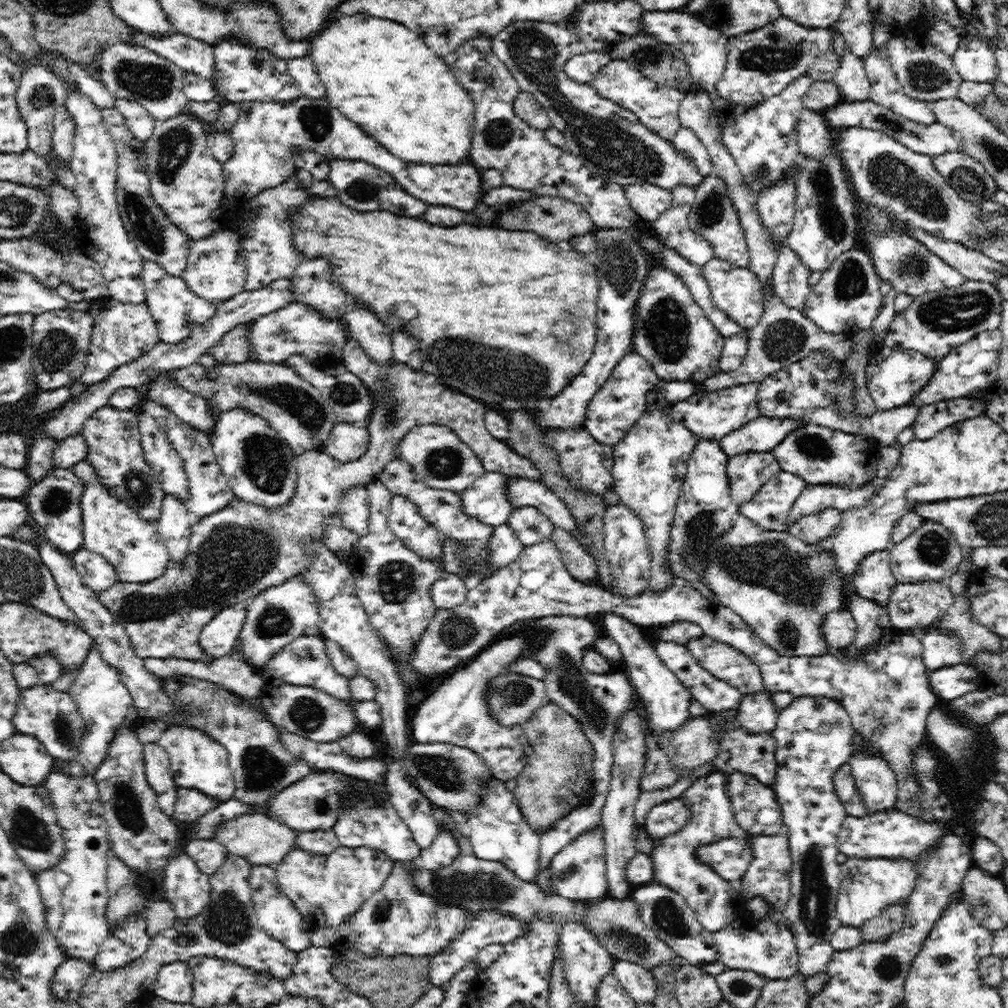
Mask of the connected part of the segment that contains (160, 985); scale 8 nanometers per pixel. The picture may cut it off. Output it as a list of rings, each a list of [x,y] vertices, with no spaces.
[[[172,961],[159,968],[153,986],[155,996],[176,1004],[188,1004],[193,996],[192,969],[186,961]]]

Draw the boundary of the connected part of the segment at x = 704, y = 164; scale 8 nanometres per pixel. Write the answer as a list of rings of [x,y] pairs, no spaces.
[[[681,126],[671,141],[672,144],[675,144],[677,152],[686,152],[687,156],[695,161],[695,167],[703,176],[713,174],[713,164],[709,152],[693,130]]]

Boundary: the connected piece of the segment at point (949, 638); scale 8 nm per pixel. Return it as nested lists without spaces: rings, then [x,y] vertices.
[[[930,630],[922,634],[922,658],[931,672],[954,664],[964,663],[960,639],[956,635],[946,635],[944,631]]]

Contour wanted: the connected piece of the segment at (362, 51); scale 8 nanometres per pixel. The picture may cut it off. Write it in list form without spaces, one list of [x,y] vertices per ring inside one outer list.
[[[355,13],[352,16],[344,16],[328,24],[327,28],[316,32],[311,36],[309,52],[312,57],[316,74],[320,77],[321,83],[326,91],[329,104],[340,111],[347,120],[356,123],[368,136],[375,138],[392,156],[399,157],[400,160],[411,161],[420,164],[452,164],[453,162],[464,160],[470,161],[472,150],[472,138],[474,136],[475,105],[473,98],[464,91],[463,84],[452,72],[451,65],[439,57],[415,32],[406,28],[403,24],[393,20],[386,20],[383,17]]]

